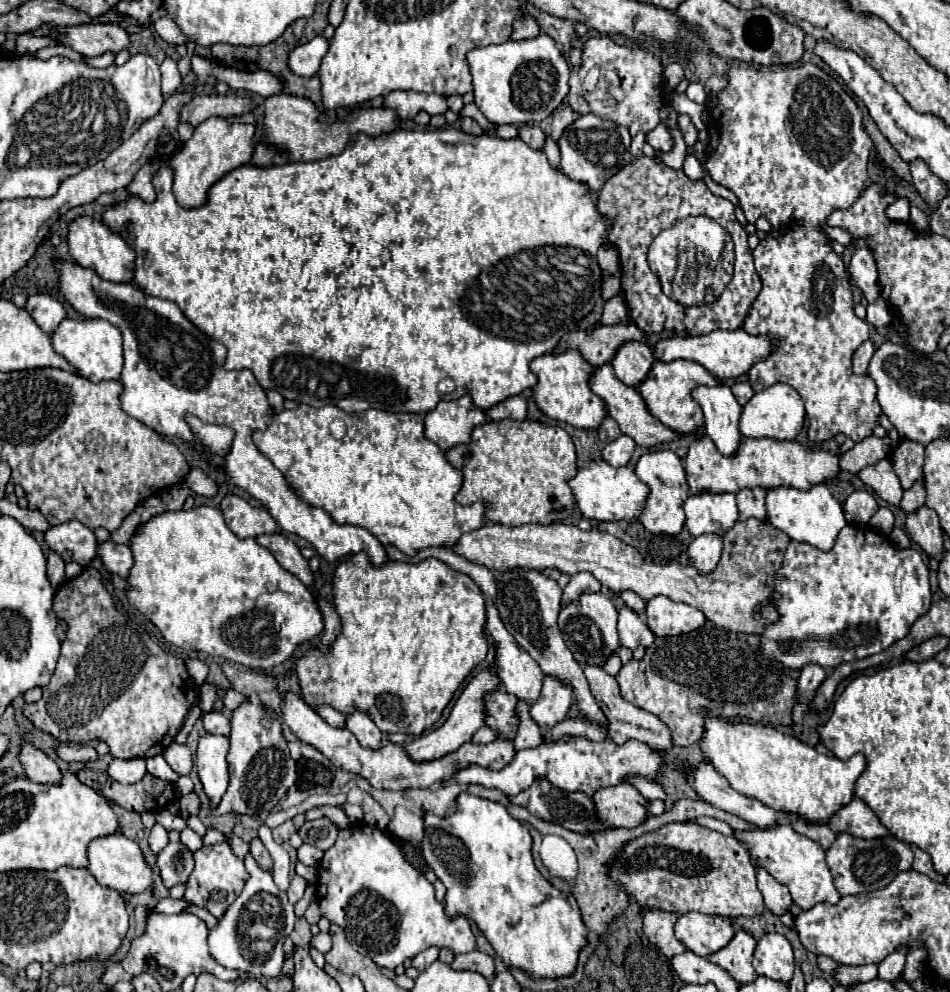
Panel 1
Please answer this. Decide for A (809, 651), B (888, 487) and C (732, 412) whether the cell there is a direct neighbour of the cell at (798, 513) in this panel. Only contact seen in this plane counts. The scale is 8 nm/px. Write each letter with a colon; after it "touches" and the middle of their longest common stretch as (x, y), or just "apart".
A: touches (818, 547)
B: apart
C: apart

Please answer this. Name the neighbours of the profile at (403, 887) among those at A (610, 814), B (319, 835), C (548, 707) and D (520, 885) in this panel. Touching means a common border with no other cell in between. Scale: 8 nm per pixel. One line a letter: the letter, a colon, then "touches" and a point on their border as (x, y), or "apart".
A: apart
B: touches (334, 841)
C: apart
D: touches (457, 916)

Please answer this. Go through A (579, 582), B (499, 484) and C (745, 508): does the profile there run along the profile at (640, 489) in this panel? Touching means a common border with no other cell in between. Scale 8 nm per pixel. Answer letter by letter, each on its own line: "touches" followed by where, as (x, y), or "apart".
A: apart
B: touches (571, 488)
C: apart

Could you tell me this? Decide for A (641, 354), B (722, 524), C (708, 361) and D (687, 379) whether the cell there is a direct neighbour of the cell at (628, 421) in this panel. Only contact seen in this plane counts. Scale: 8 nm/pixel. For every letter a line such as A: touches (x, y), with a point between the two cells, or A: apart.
A: touches (618, 377)
B: apart
C: apart
D: touches (653, 415)

